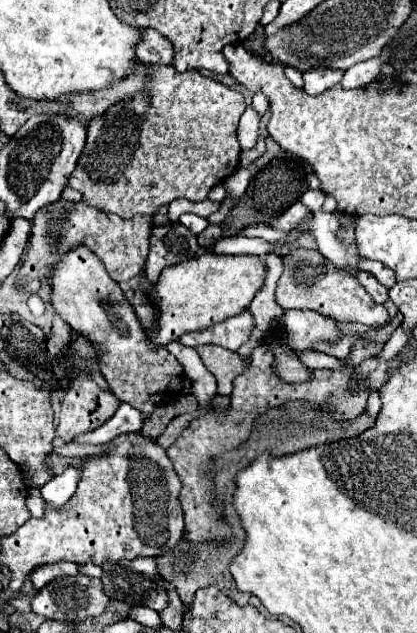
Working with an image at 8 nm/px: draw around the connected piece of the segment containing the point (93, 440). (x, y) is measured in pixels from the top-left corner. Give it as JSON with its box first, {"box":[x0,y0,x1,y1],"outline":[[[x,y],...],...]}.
{"box":[73,403,145,447],"outline":[[[121,403],[119,409],[115,411],[115,415],[111,419],[107,419],[103,425],[99,425],[93,431],[81,433],[73,439],[73,443],[85,447],[85,445],[105,445],[111,443],[115,437],[123,435],[123,433],[133,433],[139,431],[143,427],[143,419],[145,415],[137,409],[133,409],[127,403]]]}

